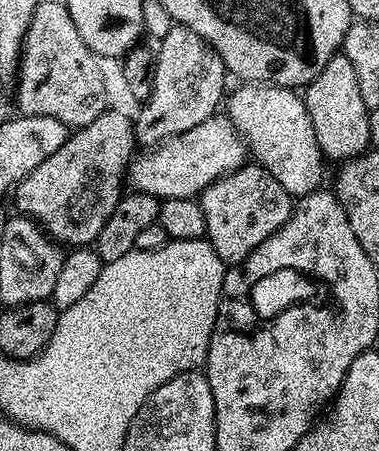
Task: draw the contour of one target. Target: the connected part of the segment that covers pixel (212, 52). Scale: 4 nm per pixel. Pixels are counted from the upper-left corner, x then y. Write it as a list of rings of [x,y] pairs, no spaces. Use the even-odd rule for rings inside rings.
[[[175,24],[156,44],[154,81],[150,97],[136,112],[134,139],[142,146],[157,146],[174,136],[200,126],[209,116],[215,115],[227,95],[228,73],[220,54],[196,30],[184,24]]]

